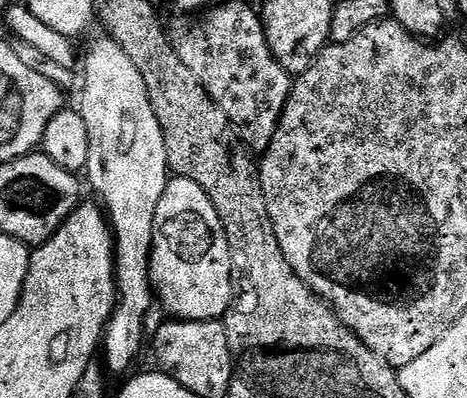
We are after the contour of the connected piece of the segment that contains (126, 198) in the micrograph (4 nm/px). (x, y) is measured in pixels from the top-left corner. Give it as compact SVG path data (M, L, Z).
M102 38L92 45L87 55L87 87L91 90L91 103L78 104L77 110L85 121L85 129L89 129L89 161L85 176L91 182L94 198L101 204L115 236L117 302L107 323L101 355L107 358L108 372L130 372L143 347L143 322L151 311L151 299L153 303L153 221L169 182L169 168L165 137L157 113L153 113L153 105L149 105L149 93L145 81L141 81L141 73L137 73L137 65L125 57L117 41Z

